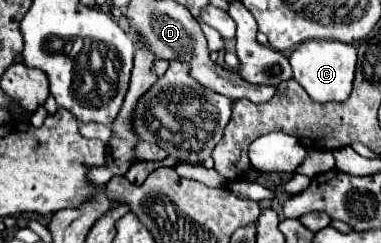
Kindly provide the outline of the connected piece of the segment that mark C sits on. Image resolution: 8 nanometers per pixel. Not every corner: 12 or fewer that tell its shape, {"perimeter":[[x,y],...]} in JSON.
{"perimeter":[[307,40],[293,78],[315,102],[351,94],[355,46]]}

